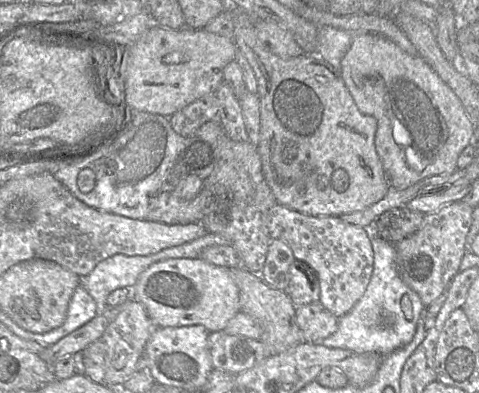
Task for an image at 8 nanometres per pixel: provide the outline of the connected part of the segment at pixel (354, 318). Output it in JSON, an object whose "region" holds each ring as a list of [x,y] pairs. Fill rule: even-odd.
{"region":[[[373,231],[371,243],[374,252],[373,273],[364,294],[348,313],[338,318],[336,332],[314,345],[346,349],[356,353],[376,352],[384,356],[412,341],[417,322],[425,306],[419,295],[399,277],[394,244]],[[404,296],[408,297],[412,305],[412,319],[407,319],[401,308],[401,299]]]}

